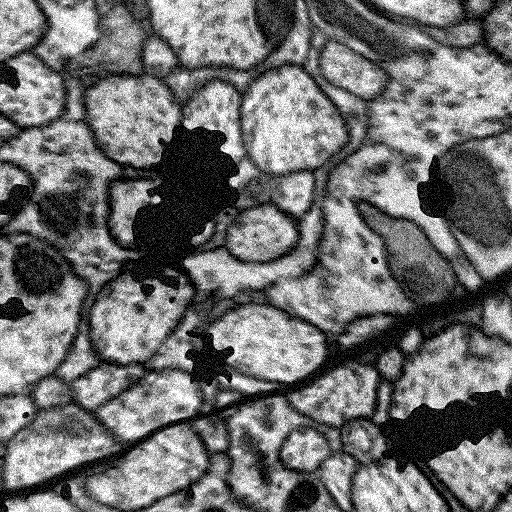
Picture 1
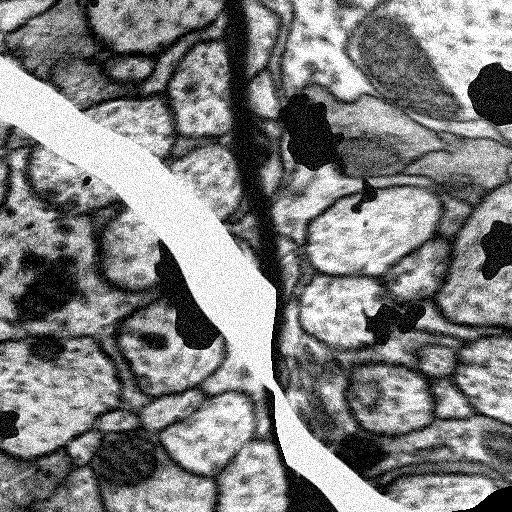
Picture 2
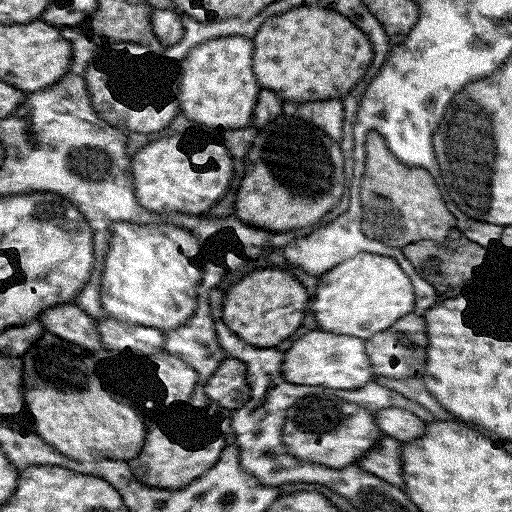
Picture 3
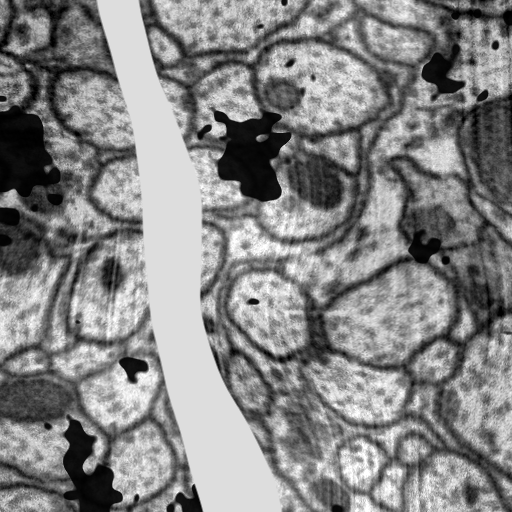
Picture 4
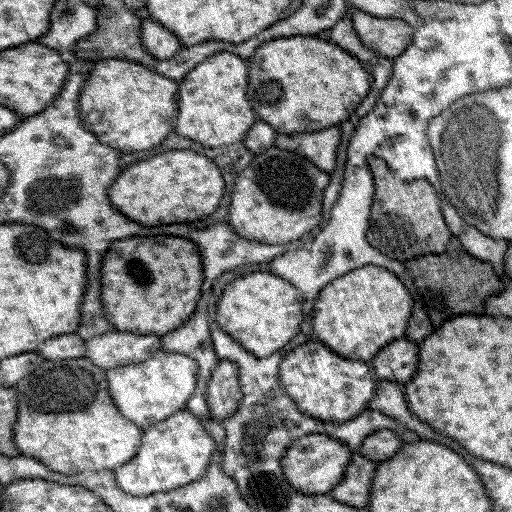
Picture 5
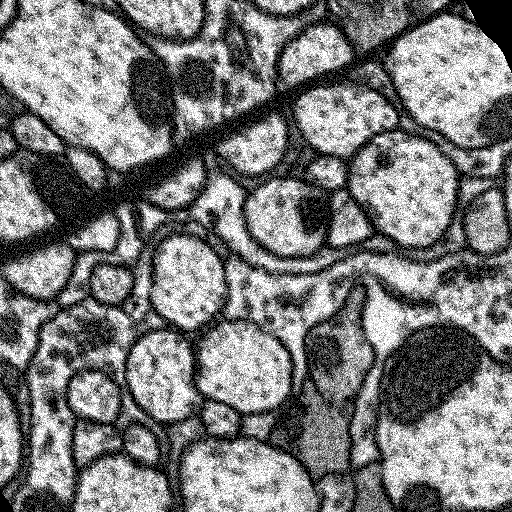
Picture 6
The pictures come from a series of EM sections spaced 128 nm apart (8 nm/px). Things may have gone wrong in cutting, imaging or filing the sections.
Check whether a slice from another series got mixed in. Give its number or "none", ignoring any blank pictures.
none

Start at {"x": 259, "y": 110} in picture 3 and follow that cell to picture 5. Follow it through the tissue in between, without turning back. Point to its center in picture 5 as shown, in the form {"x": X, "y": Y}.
{"x": 263, "y": 136}

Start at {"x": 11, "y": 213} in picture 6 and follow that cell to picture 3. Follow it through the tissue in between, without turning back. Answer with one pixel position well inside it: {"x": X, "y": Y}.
{"x": 74, "y": 407}

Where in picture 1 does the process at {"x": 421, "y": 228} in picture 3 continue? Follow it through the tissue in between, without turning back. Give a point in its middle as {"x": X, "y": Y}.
{"x": 420, "y": 271}

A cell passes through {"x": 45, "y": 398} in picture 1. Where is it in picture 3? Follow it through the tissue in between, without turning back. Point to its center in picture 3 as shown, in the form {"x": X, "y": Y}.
{"x": 73, "y": 323}

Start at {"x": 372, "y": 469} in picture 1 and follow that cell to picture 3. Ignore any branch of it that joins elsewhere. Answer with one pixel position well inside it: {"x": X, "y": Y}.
{"x": 466, "y": 486}

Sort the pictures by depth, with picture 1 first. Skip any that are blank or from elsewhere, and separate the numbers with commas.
1, 6, 4, 5, 2, 3

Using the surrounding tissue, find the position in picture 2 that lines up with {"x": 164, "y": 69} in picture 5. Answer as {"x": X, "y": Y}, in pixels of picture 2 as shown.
{"x": 144, "y": 94}

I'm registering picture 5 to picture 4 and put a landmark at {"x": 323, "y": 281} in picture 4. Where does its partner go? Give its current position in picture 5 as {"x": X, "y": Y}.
{"x": 308, "y": 278}

